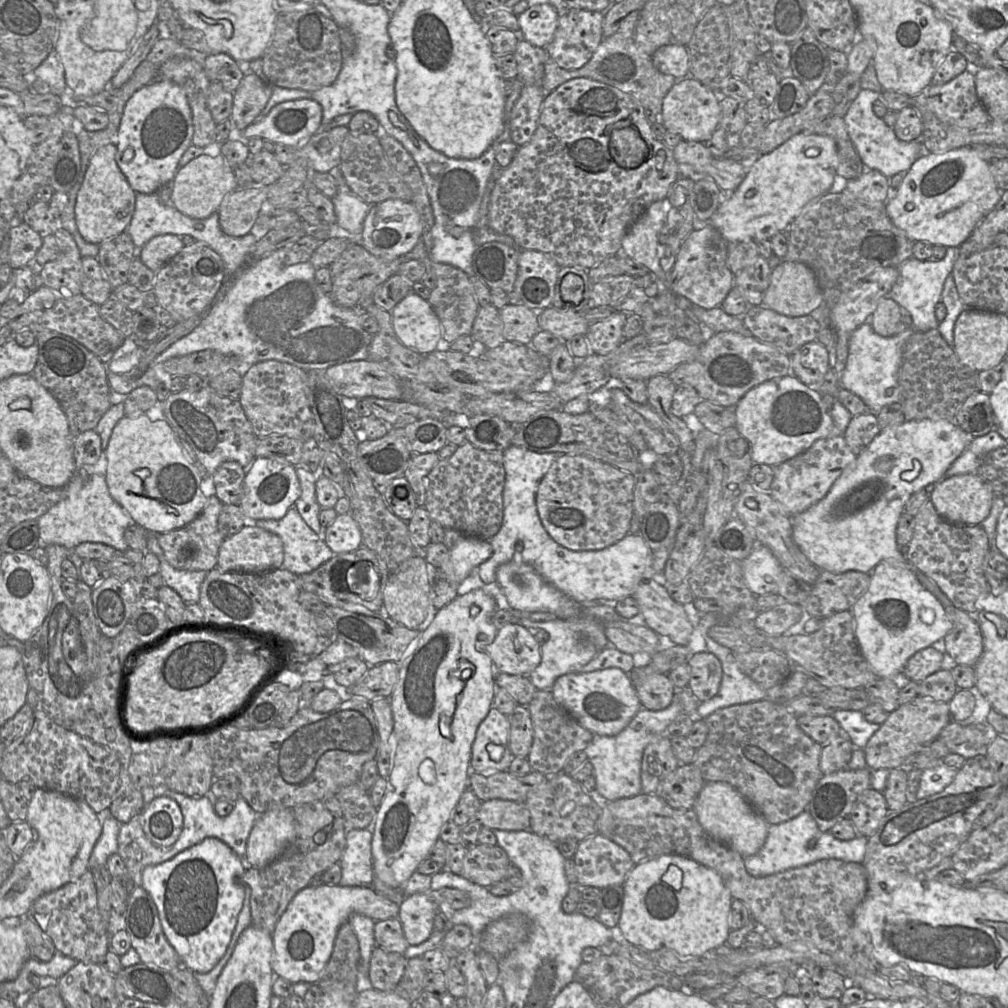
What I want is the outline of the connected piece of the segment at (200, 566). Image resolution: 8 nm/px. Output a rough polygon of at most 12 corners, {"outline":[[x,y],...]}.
{"outline":[[210,496],[188,525],[157,535],[175,569],[216,568],[223,504]]}

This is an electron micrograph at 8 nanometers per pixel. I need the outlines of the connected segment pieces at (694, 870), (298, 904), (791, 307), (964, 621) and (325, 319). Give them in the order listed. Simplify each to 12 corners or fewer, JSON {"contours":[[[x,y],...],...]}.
{"contours":[[[636,864],[619,928],[645,950],[725,944],[733,898],[713,869]],[[372,887],[301,889],[272,933],[271,967],[320,979],[340,926],[397,918]],[[782,260],[764,307],[789,317],[823,303],[814,271]],[[907,564],[943,605],[952,622],[946,652],[958,665],[974,666],[983,653],[978,622],[953,606],[938,586]],[[203,240],[232,283],[153,364],[206,349],[303,370],[368,358],[373,335],[286,248]]]}

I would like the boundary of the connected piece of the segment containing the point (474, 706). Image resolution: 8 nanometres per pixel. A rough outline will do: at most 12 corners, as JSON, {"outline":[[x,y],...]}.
{"outline":[[484,588],[398,663],[374,874],[417,871],[494,700]]}

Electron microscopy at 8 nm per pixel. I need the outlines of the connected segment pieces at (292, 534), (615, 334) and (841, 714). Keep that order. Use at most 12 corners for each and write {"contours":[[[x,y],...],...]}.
{"contours":[[[294,506],[278,520],[260,520],[280,537],[282,568],[296,575],[334,555]],[[615,311],[589,326],[590,352],[610,355],[623,342],[628,313]],[[835,710],[833,717],[856,748],[865,749],[880,725],[862,711]]]}

